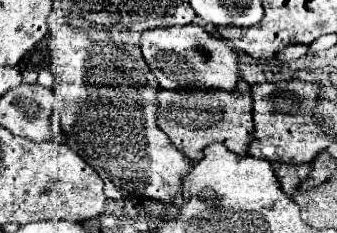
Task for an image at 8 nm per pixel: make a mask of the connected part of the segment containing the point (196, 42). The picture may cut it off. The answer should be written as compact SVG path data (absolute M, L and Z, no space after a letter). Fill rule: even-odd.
M168 26L168 28L152 28L142 32L140 50L154 72L160 88L176 90L176 88L222 88L232 90L240 80L238 70L238 54L228 48L222 40L214 38L202 26Z

